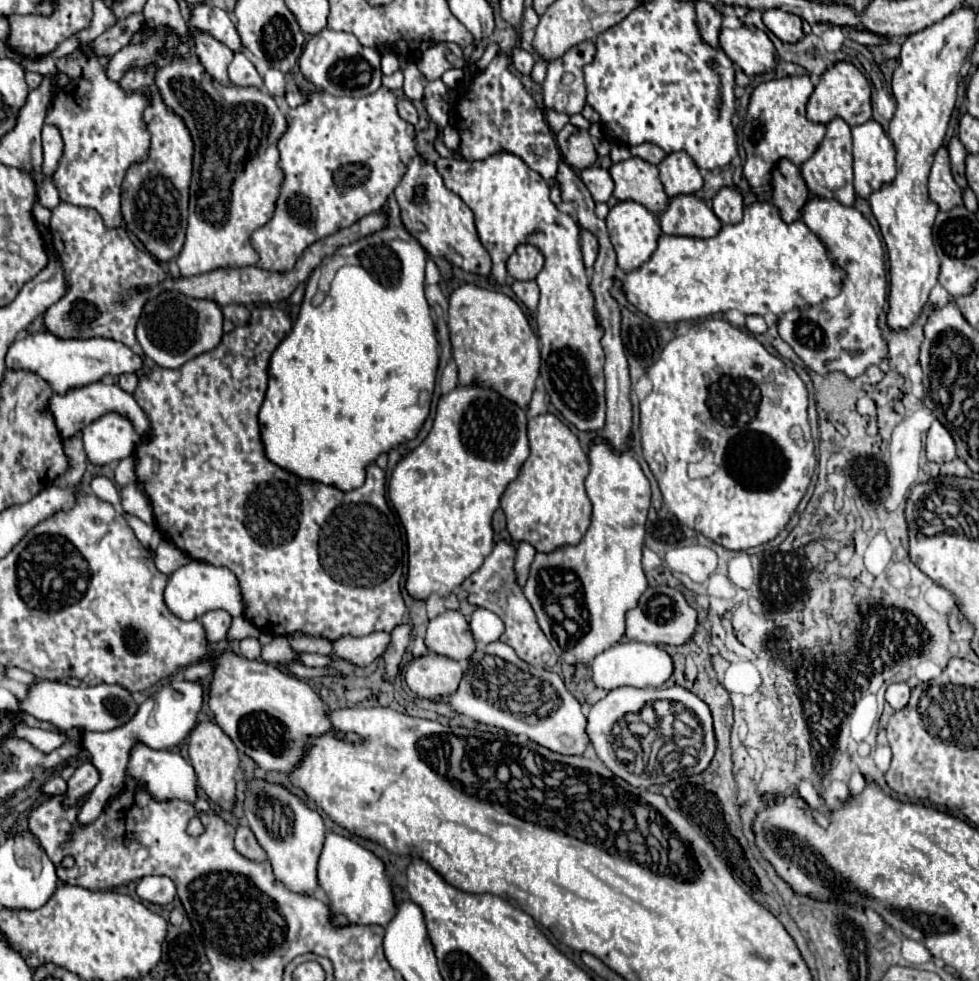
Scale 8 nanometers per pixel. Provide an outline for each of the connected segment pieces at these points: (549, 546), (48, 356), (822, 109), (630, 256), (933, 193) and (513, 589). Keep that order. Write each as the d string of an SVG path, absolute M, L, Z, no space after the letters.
M550 413L528 421L528 439L530 457L500 499L500 507L508 515L508 533L512 541L528 541L538 553L578 545L590 527L592 515L592 503L584 491L584 479L590 473L588 455L576 435Z
M42 331L42 333L28 333L22 339L16 339L6 355L6 367L8 369L26 369L26 371L34 371L40 377L44 377L50 387L54 391L68 391L70 387L84 387L86 383L94 383L100 381L104 375L122 375L122 373L136 373L140 371L142 359L128 349L124 343L114 341L114 339L106 339L106 337L90 337L90 339L60 339L50 331Z
M838 61L832 67L828 67L826 73L820 77L818 85L814 87L814 93L808 99L808 119L810 121L828 123L834 117L846 119L846 123L852 127L872 117L870 83L850 61Z
M618 201L606 217L606 227L608 227L610 241L616 249L618 267L622 271L638 269L644 261L648 261L650 255L654 253L656 241L660 237L660 225L658 225L658 219L654 217L654 213L636 201Z
M940 147L934 155L928 189L930 201L934 201L940 207L940 211L950 211L956 205L962 205L962 189L956 185L950 173L950 159L946 147Z
M506 541L496 543L494 551L486 557L484 565L482 565L476 573L472 573L472 575L462 583L462 587L468 591L468 601L470 601L472 605L490 609L490 611L494 611L494 613L504 621L506 631L504 631L504 635L502 635L502 641L504 641L506 645L510 645L522 661L530 663L532 667L544 667L544 669L546 669L546 667L554 667L556 661L558 661L558 655L554 653L550 641L542 635L542 631L540 631L540 627L538 627L538 623L536 623L536 615L534 615L534 611L532 611L528 599L524 597L522 589L520 589L518 583L516 583L514 569L512 569L512 565L514 565L514 555L516 555L514 545L510 545L510 543L506 543Z

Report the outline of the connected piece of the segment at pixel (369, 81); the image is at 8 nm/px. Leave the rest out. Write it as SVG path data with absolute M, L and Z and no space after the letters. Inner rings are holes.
M322 29L318 35L310 37L298 63L304 79L312 83L316 89L326 91L330 95L366 97L382 87L380 53L360 45L360 41L352 33Z

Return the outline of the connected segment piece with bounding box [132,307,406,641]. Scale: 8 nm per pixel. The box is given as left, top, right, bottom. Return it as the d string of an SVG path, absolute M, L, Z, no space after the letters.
M256 307L252 309L252 317L248 323L236 327L232 333L226 333L218 347L212 351L206 351L190 361L186 361L178 369L164 369L158 365L148 365L144 371L140 371L140 383L138 389L132 393L136 403L142 407L150 421L150 431L146 437L136 445L134 457L136 457L136 479L144 495L150 499L156 529L164 535L166 541L170 541L174 547L184 551L190 559L204 561L210 565L228 567L240 583L242 589L242 601L244 601L244 617L250 619L260 631L280 637L280 635L292 635L296 631L308 635L308 637L324 637L328 641L338 641L340 637L352 635L352 637L364 637L374 631L392 631L394 627L404 623L406 605L400 595L400 577L402 577L402 535L398 521L394 513L390 511L386 503L386 475L384 471L374 463L366 471L366 483L360 489L342 493L334 487L326 487L322 483L304 481L296 475L286 473L284 469L270 463L264 455L264 447L260 441L260 427L258 427L258 409L264 401L266 383L268 383L268 363L272 351L278 347L278 343L290 333L292 319L282 309L272 307Z

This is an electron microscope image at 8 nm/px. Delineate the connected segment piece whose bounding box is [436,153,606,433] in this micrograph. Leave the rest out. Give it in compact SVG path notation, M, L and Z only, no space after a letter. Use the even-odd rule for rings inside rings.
M498 153L482 163L466 163L458 159L438 159L438 173L444 179L444 185L456 193L474 213L476 229L480 243L492 257L492 271L488 281L492 285L506 283L506 261L510 257L510 247L518 247L520 243L536 245L544 257L544 271L538 275L540 285L540 303L538 303L538 337L542 343L542 367L540 381L550 397L550 403L556 411L578 431L600 433L606 423L606 379L604 379L604 349L602 335L604 329L598 323L598 313L594 307L594 295L590 291L590 281L586 277L586 267L582 263L582 251L578 245L578 225L564 213L556 209L548 195L548 183L532 171L522 159L510 153Z

